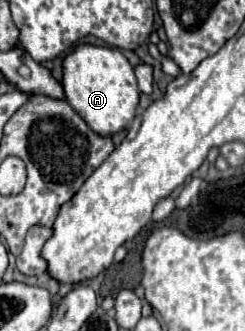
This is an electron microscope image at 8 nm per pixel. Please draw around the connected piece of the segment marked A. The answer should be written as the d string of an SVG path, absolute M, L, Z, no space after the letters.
M78 44L66 58L64 58L64 74L62 86L68 104L88 122L88 126L104 136L116 134L126 128L138 108L138 86L132 64L126 56L116 48L106 46L92 46L92 44Z

